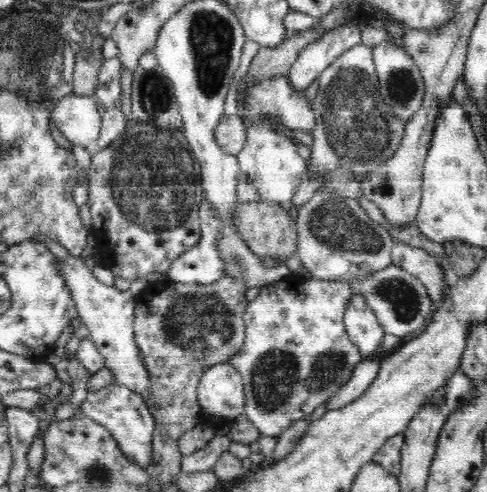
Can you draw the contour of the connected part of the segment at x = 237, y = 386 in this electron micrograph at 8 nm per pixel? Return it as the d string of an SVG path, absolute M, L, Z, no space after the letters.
M230 363L208 367L200 377L197 388L197 399L201 410L208 418L228 418L234 420L238 414L244 414L245 388L242 386L242 375Z

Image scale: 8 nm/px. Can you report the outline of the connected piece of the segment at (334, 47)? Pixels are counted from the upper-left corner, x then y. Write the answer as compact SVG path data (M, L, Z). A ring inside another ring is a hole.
M351 21L324 33L320 40L308 44L308 48L300 51L298 60L288 74L290 83L297 90L304 92L315 79L320 78L322 72L342 54L342 51L360 43L361 26Z

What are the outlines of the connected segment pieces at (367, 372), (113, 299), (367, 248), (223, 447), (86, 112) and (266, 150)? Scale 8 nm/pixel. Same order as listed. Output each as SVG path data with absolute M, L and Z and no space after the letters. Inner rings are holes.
M379 358L362 359L352 371L350 380L331 396L328 408L340 408L359 398L378 376Z
M69 254L65 261L60 262L59 268L74 298L78 319L88 328L89 336L104 357L106 368L113 372L116 382L141 395L148 389L149 378L144 359L140 349L136 347L136 339L133 338L135 296L130 289L122 291L114 285L109 286L98 281L82 257Z
M322 188L298 209L294 221L298 236L297 257L320 280L344 280L370 275L392 264L395 240L365 211L357 199L326 192Z
M218 436L208 441L201 449L195 450L188 456L181 458L181 472L202 472L212 470L218 458L224 451L228 451L230 438L227 436Z
M70 95L51 112L51 124L72 142L76 151L85 154L96 143L102 116L94 97Z
M245 118L245 132L247 133L245 145L238 154L235 154L240 165L240 174L252 184L256 184L260 199L264 202L278 204L287 200L291 202L308 168L308 162L296 151L296 142L274 131L272 127L258 123L257 118L255 125L250 123L250 118Z

